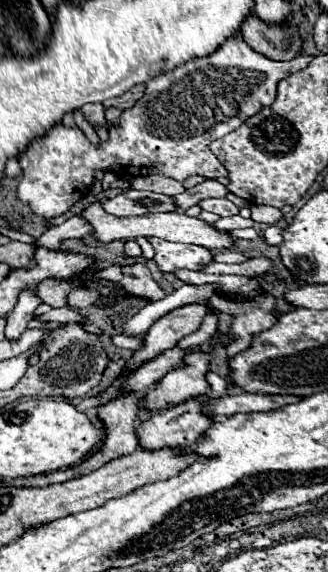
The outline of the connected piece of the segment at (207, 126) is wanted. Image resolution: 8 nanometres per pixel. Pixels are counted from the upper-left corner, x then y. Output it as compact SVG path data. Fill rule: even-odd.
M228 37L224 45L220 45L212 55L190 59L188 63L162 73L160 77L154 77L146 83L144 97L132 107L122 111L120 123L108 127L110 141L102 141L100 145L94 145L86 139L86 135L78 127L64 127L54 125L48 129L46 135L36 137L30 141L28 149L20 153L20 165L22 165L22 179L16 187L16 197L26 203L36 215L44 219L54 219L64 215L72 209L76 201L80 201L84 195L88 195L94 171L110 171L118 177L140 177L140 175L166 175L176 181L184 181L190 175L204 175L210 179L228 177L228 171L224 165L216 159L216 155L210 151L210 143L218 137L224 137L226 133L238 129L248 117L256 115L262 107L268 107L276 99L276 85L280 79L302 71L312 61L310 55L300 55L292 61L272 61L256 51L252 51L244 39L240 37Z

